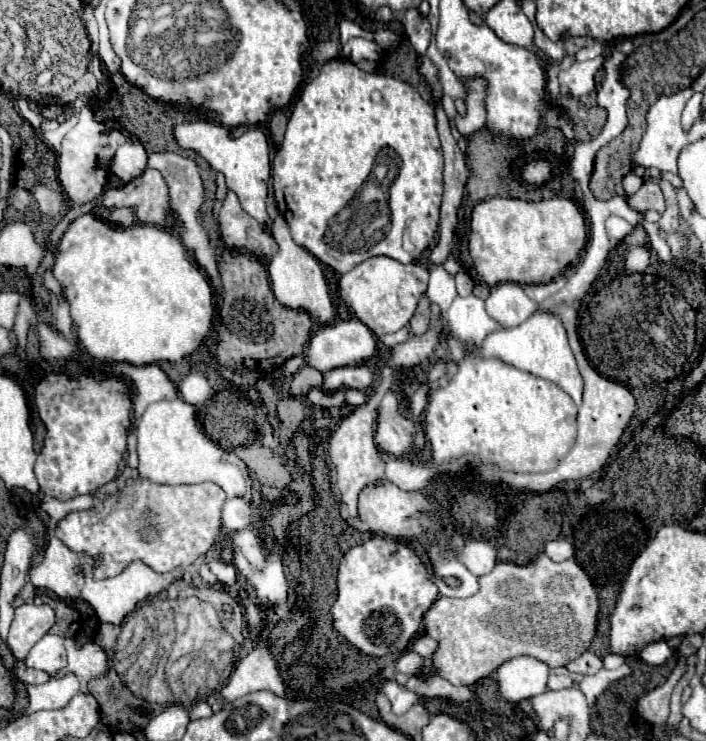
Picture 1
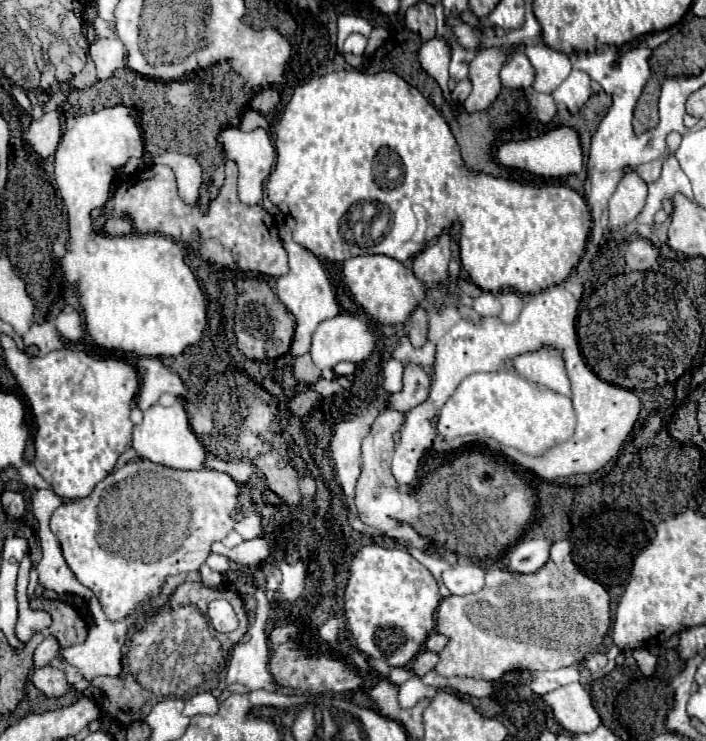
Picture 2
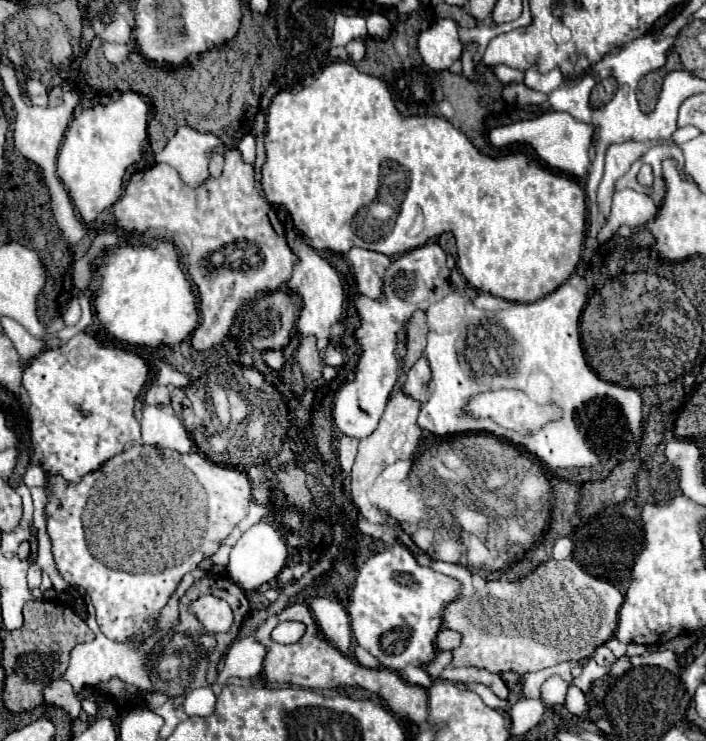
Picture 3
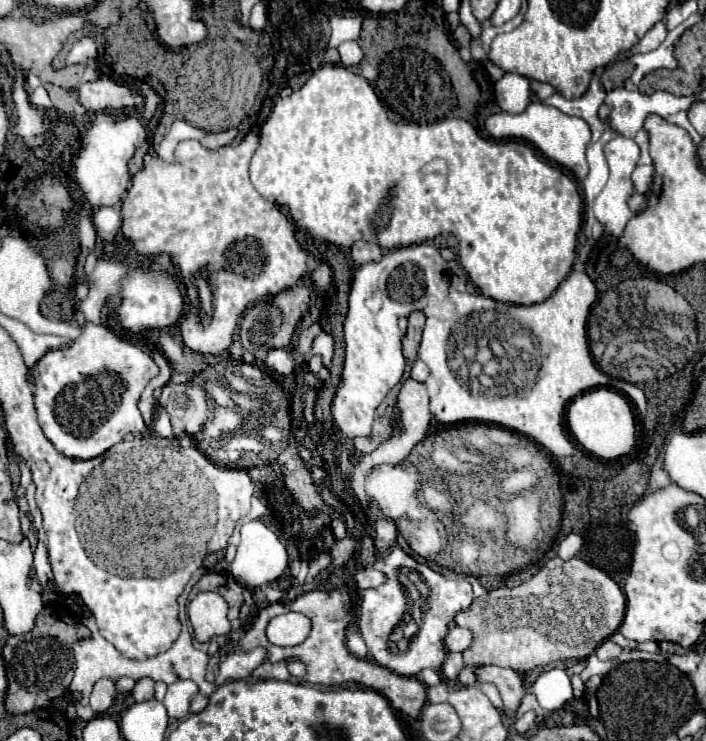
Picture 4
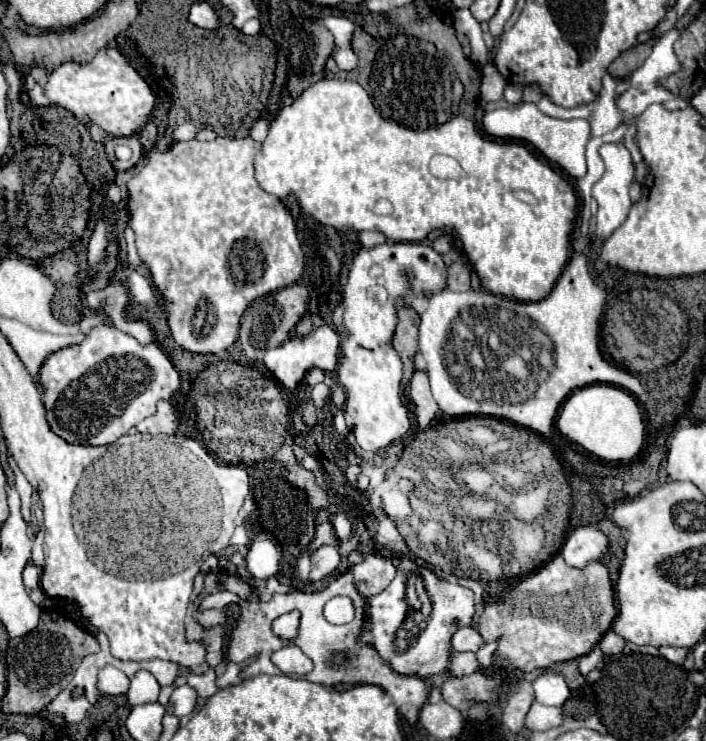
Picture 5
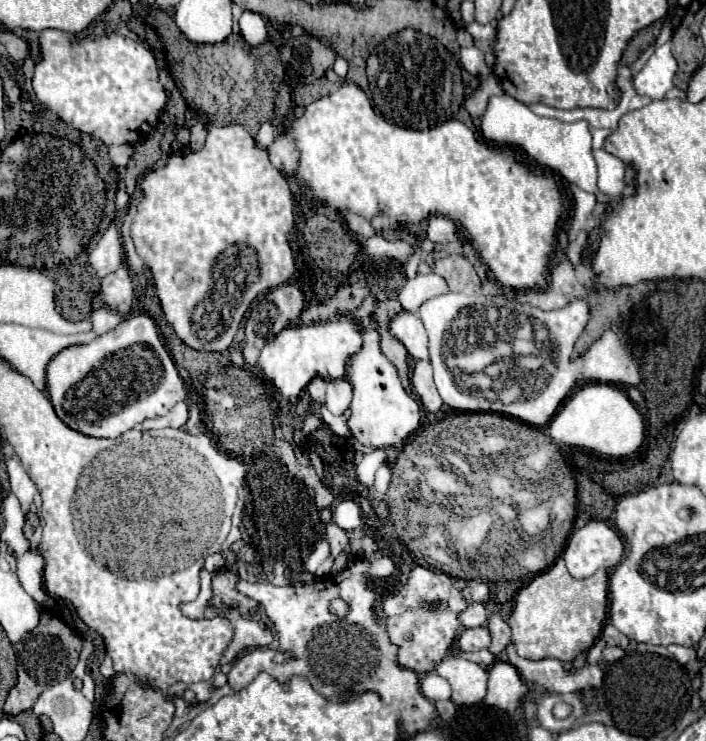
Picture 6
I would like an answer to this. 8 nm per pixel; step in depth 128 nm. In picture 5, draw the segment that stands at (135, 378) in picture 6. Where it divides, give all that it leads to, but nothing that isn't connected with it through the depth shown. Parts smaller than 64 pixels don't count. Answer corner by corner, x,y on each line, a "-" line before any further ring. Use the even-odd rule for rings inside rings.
102,324
94,326
78,346
68,346
50,354
40,368
40,384
44,388
42,400
46,420
56,436
68,444
106,446
116,442
144,418
152,416
158,400
172,400
174,392
180,388
180,374
156,342
142,346
136,338
124,334
122,330

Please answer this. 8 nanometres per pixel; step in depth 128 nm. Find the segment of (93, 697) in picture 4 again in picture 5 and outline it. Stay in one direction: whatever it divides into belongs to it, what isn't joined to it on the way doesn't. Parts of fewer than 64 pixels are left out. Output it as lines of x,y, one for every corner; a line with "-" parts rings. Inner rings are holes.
106,666
98,672
98,694
100,698
106,698
106,696
120,696
120,694
126,694
128,692
128,686
130,686
130,680
124,672
120,672
118,668
114,666

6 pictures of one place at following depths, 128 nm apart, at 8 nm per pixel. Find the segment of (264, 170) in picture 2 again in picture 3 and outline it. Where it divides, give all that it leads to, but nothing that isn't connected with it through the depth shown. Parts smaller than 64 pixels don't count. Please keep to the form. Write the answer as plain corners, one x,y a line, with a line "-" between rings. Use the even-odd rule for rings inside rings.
252,134
242,136
242,138
238,140
236,148
238,148
238,152
242,154
242,160
244,160
244,162
254,164
254,160
256,160
256,140
254,140

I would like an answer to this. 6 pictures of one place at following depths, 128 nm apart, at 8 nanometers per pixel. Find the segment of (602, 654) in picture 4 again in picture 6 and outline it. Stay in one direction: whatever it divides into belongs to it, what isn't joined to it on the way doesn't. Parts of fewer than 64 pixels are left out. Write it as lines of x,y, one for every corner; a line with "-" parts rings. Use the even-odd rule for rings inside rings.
608,624
608,626
602,630
602,638
606,640
608,646
618,646
618,648
622,648
622,650
626,650
628,644
630,644
630,640
628,640
620,630
616,630
612,624

